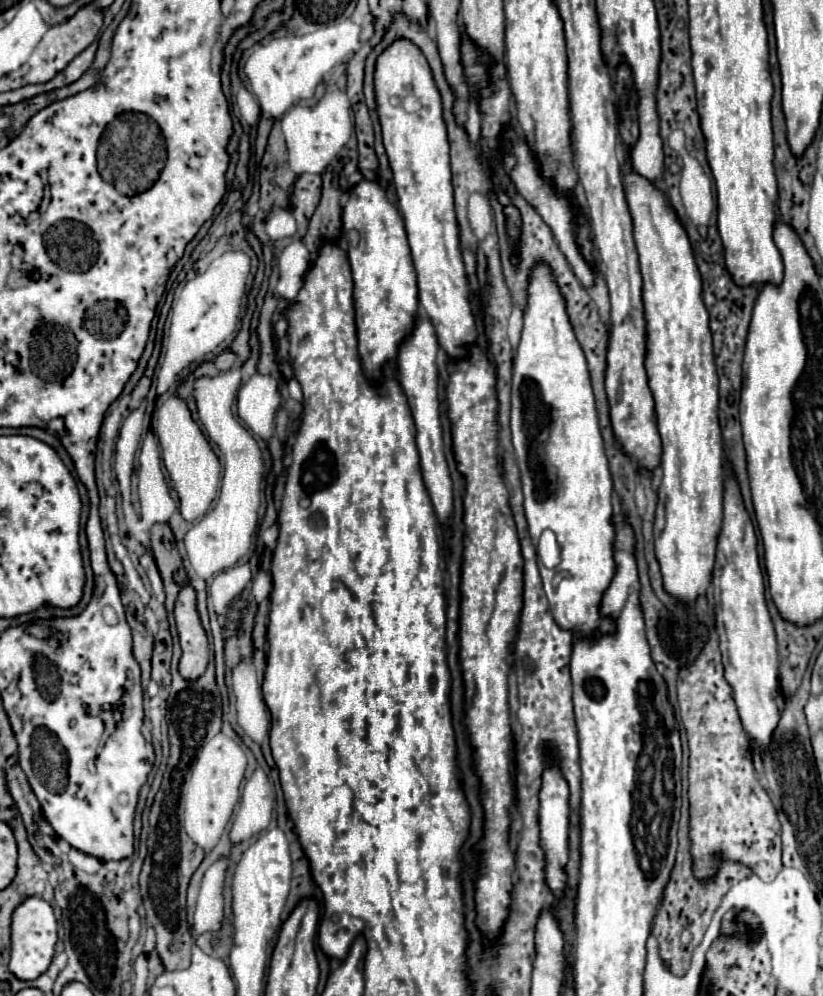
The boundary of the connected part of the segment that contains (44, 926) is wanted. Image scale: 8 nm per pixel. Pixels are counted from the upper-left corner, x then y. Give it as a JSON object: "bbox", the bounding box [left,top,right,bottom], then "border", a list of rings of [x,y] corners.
{"bbox":[8,896,58,980],"border":[[[38,896],[26,898],[26,902],[22,902],[22,906],[18,906],[18,910],[14,910],[14,914],[12,914],[12,952],[10,952],[8,968],[16,978],[36,980],[42,972],[48,970],[56,940],[58,940],[56,928],[58,928],[58,924],[56,924],[52,906]]]}

